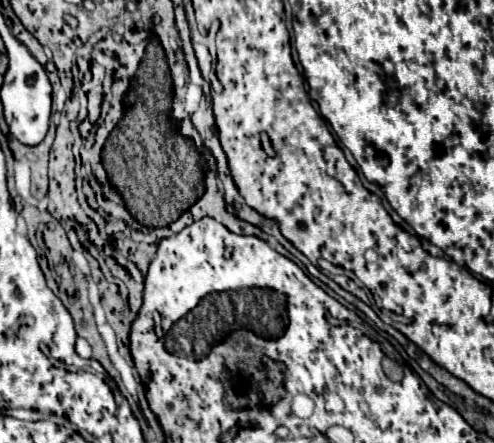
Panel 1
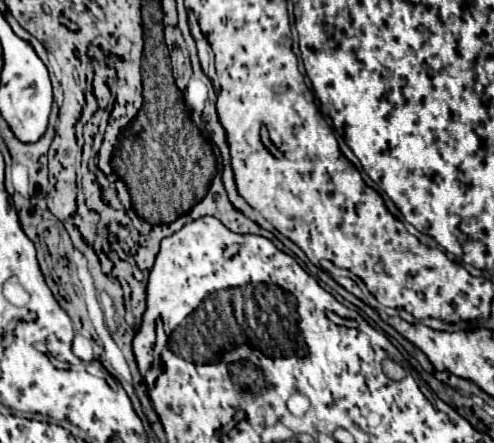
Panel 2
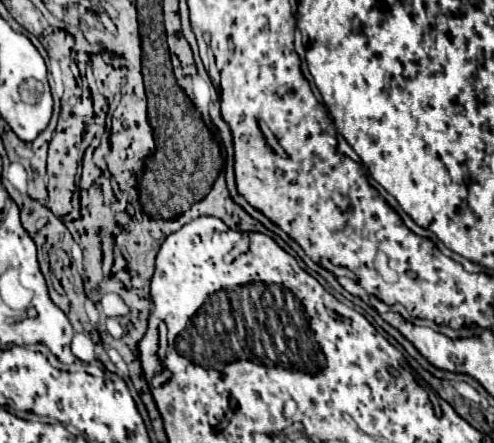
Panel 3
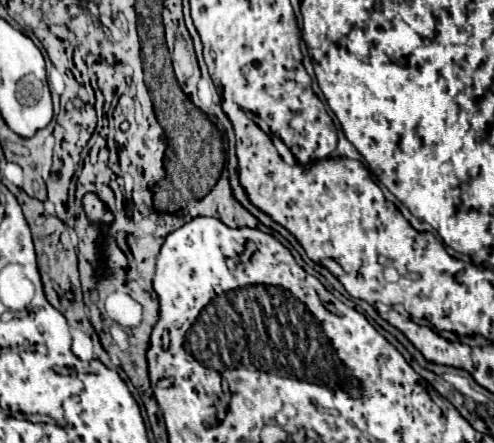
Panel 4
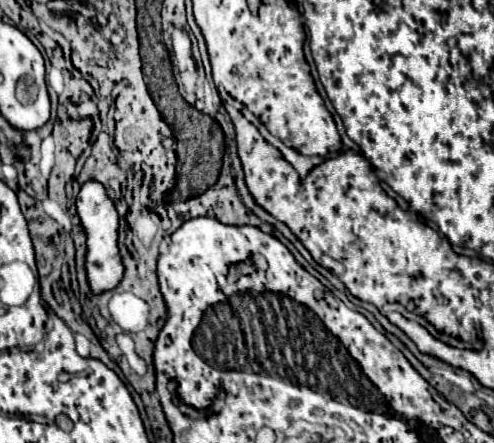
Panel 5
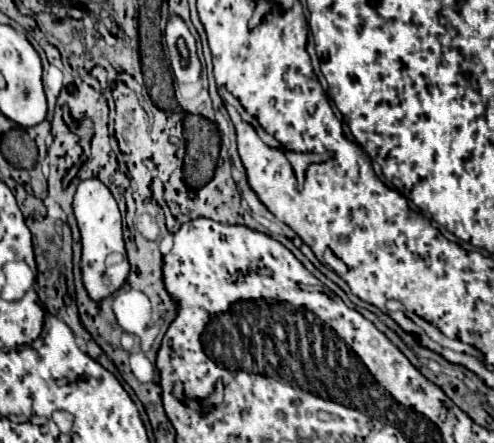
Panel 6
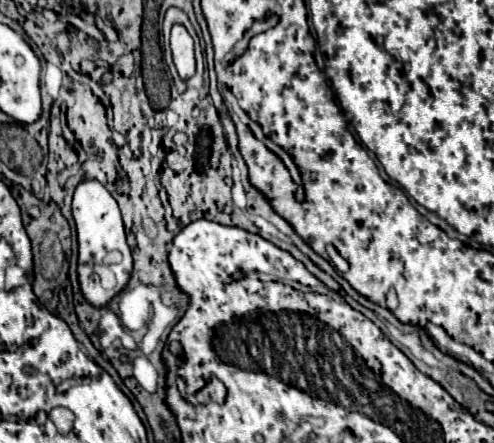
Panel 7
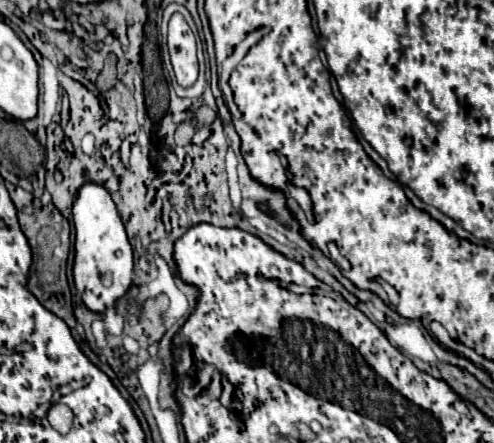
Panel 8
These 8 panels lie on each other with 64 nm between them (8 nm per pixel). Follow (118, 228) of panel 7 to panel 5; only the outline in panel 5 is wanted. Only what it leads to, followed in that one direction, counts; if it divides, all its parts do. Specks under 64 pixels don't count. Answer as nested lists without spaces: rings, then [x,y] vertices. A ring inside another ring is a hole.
[[[88,182],[82,186],[78,198],[76,198],[76,208],[84,226],[84,232],[88,236],[88,254],[86,254],[86,272],[88,272],[88,282],[92,292],[100,294],[104,290],[114,288],[121,281],[124,274],[124,266],[121,256],[118,256],[118,214],[112,204],[112,200],[106,196],[106,190],[98,182]]]

